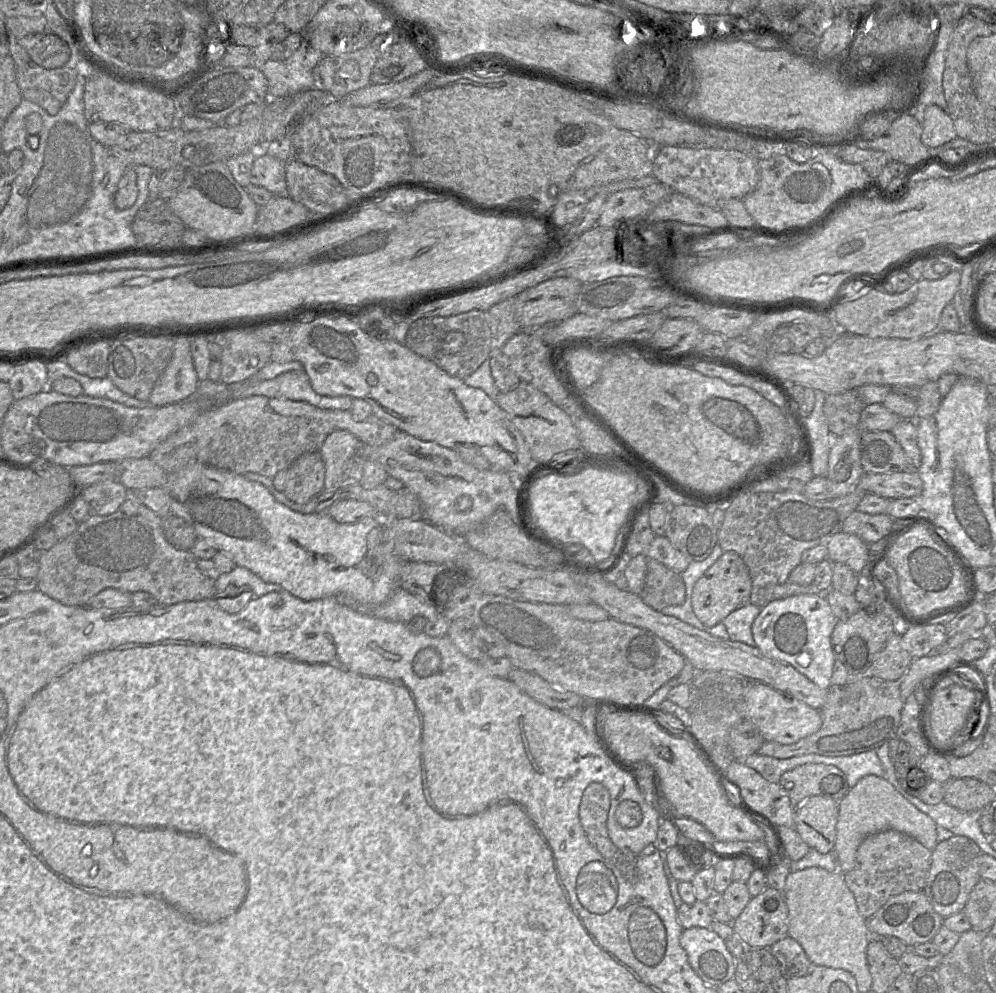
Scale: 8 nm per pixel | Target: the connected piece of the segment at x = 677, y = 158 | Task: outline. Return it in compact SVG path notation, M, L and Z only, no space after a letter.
M662 145L651 163L651 175L657 182L668 185L673 192L686 195L709 207L717 207L720 200L743 199L756 188L759 181L759 160L737 150Z

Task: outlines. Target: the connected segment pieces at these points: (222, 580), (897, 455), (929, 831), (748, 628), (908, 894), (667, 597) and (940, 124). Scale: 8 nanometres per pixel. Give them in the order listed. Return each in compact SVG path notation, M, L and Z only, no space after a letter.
M235 566L230 572L220 574L215 580L216 592L242 586L250 588L256 597L282 590L279 584L265 582L259 576L241 566Z
M862 431L861 465L868 474L917 470L890 431Z
M867 775L861 778L841 799L834 851L838 861L838 871L846 873L855 866L856 852L862 841L869 835L896 830L904 833L932 851L938 844L937 824L931 817L920 811L883 777Z
M749 602L724 618L722 622L727 629L729 639L731 641L742 642L746 645L755 647L752 624L760 611L760 606Z
M905 891L889 898L871 917L866 919L867 928L872 937L894 936L902 940L909 948L929 942L943 924L944 918L931 905L921 891Z
M647 558L645 586L640 596L646 605L661 611L668 606L683 604L685 584L680 573Z
M937 105L926 107L921 142L928 148L937 148L956 137L957 134L949 113Z

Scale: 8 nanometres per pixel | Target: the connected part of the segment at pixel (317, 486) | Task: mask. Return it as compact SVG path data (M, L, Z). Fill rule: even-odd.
M319 451L305 453L287 469L285 496L306 504L324 490L325 464Z

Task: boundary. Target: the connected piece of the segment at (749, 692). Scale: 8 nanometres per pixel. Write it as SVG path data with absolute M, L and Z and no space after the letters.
M745 681L745 719L750 720L760 731L765 741L780 744L793 744L817 732L822 725L819 710L794 698L785 698L782 693L771 686L759 682Z

